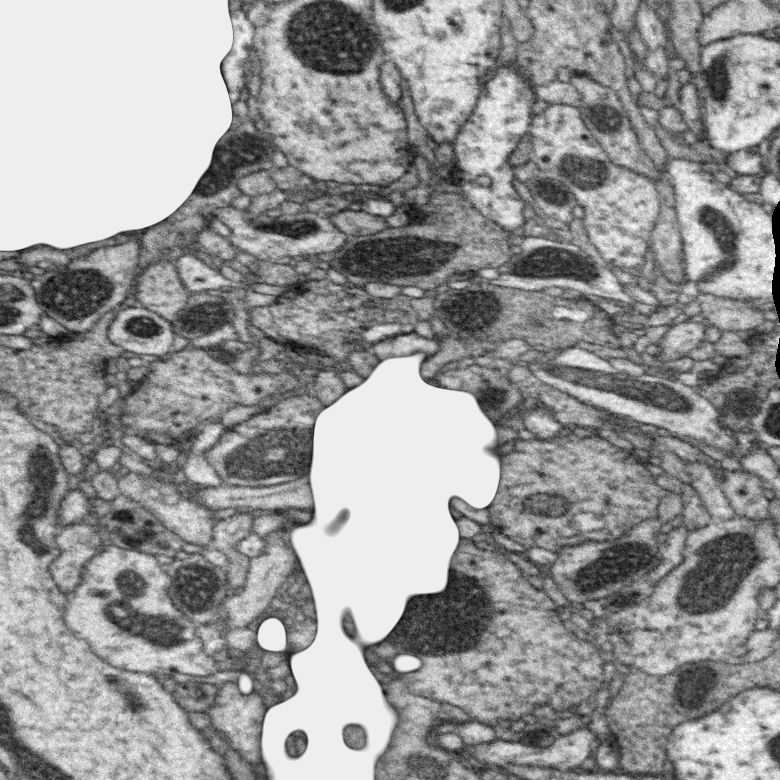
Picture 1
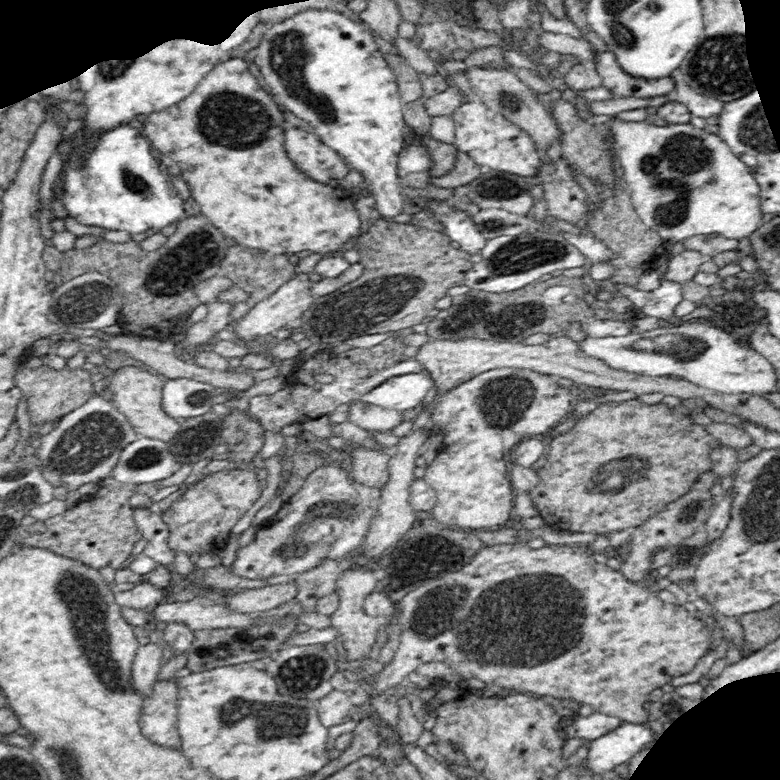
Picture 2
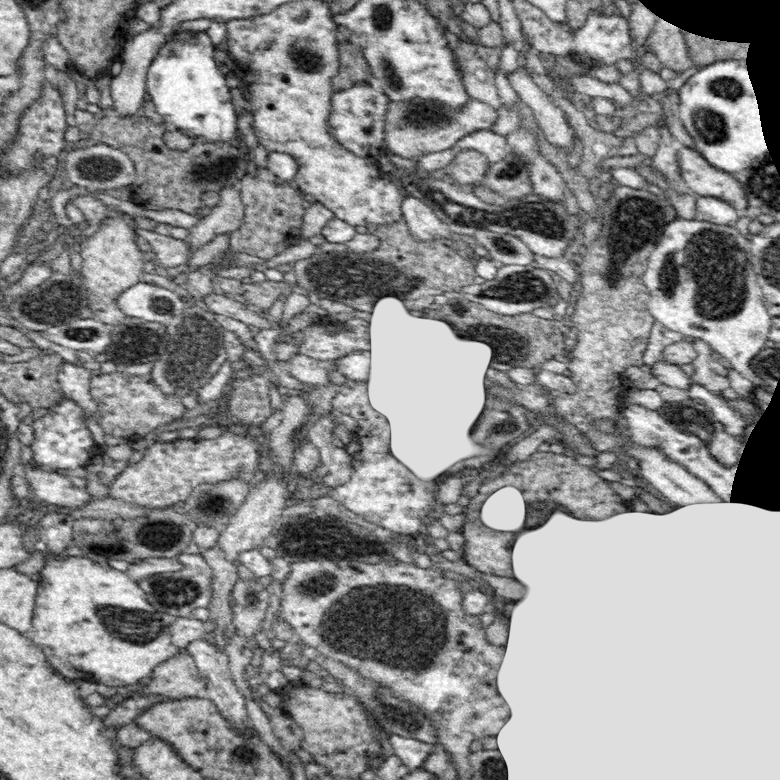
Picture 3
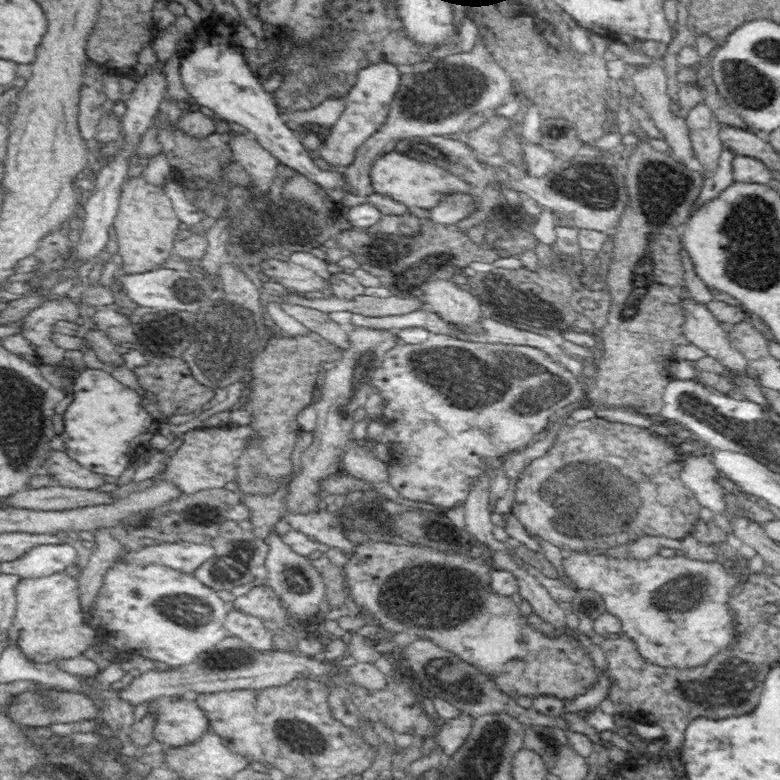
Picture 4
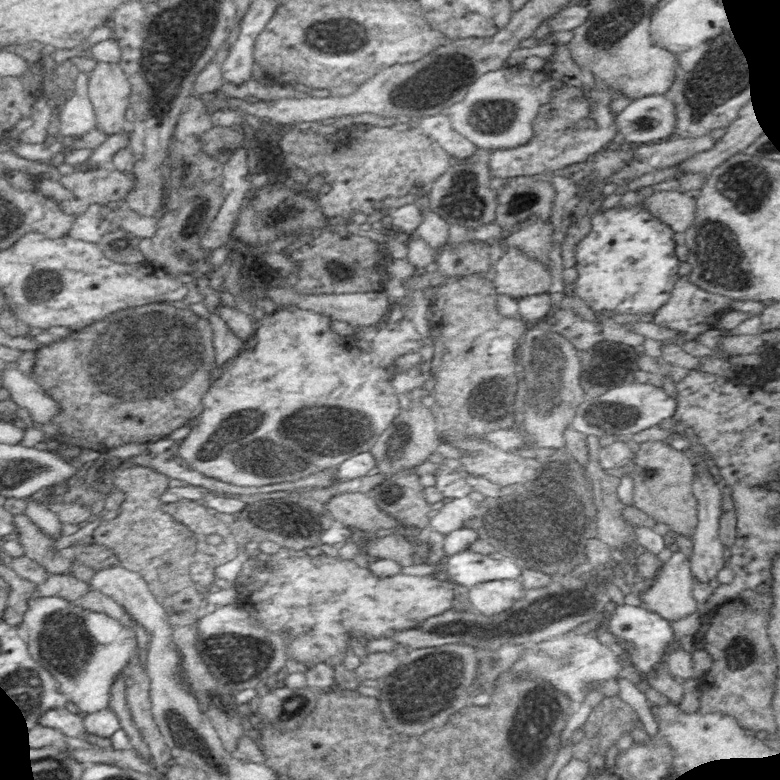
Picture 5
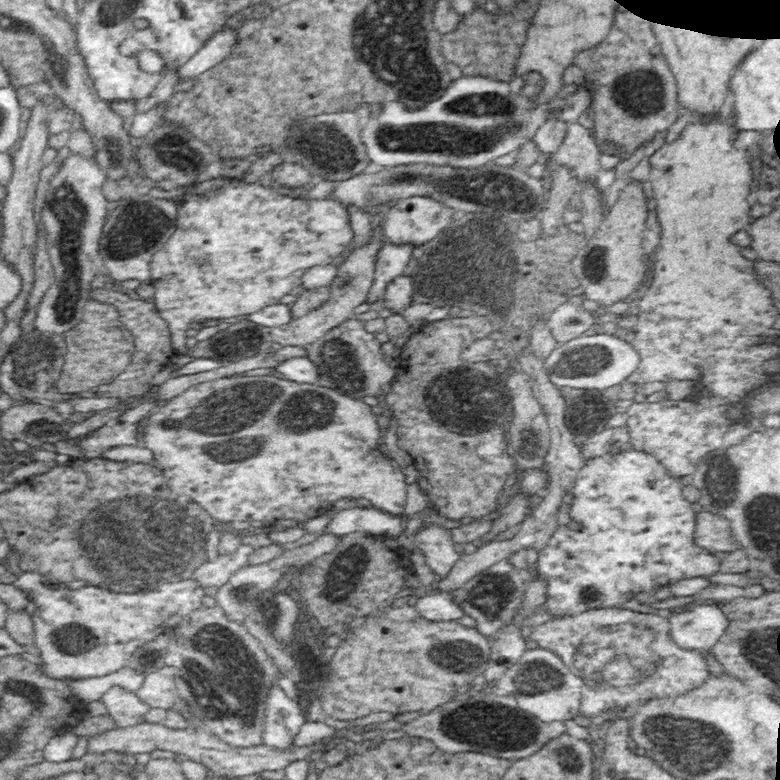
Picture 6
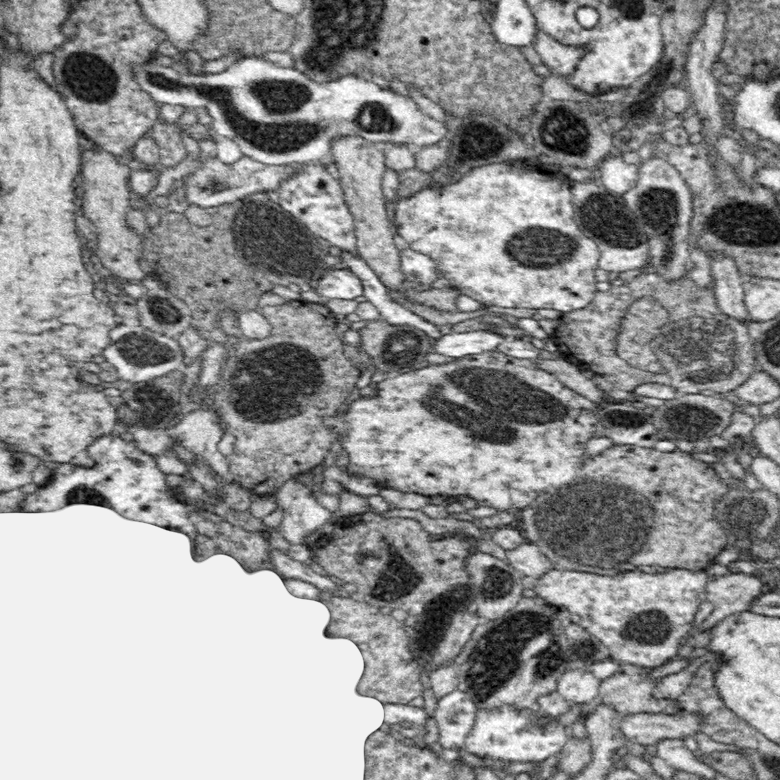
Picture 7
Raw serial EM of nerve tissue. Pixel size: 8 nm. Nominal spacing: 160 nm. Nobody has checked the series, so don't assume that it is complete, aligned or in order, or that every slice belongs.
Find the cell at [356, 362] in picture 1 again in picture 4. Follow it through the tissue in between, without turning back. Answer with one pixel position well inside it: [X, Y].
[318, 322]

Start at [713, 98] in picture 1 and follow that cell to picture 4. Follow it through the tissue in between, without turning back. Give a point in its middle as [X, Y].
[767, 73]

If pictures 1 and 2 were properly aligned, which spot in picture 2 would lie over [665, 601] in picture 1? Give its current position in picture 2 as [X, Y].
[741, 537]

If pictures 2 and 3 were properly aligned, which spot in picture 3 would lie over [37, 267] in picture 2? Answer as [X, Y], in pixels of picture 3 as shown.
[68, 120]

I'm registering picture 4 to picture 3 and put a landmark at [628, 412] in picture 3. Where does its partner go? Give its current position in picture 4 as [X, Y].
[666, 379]

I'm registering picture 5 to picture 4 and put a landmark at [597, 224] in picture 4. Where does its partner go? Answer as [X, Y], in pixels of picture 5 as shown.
[230, 616]

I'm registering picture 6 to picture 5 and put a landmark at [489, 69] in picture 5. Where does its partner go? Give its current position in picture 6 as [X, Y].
[552, 723]

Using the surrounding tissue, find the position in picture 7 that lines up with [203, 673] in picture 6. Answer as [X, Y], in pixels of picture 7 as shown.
[530, 661]

